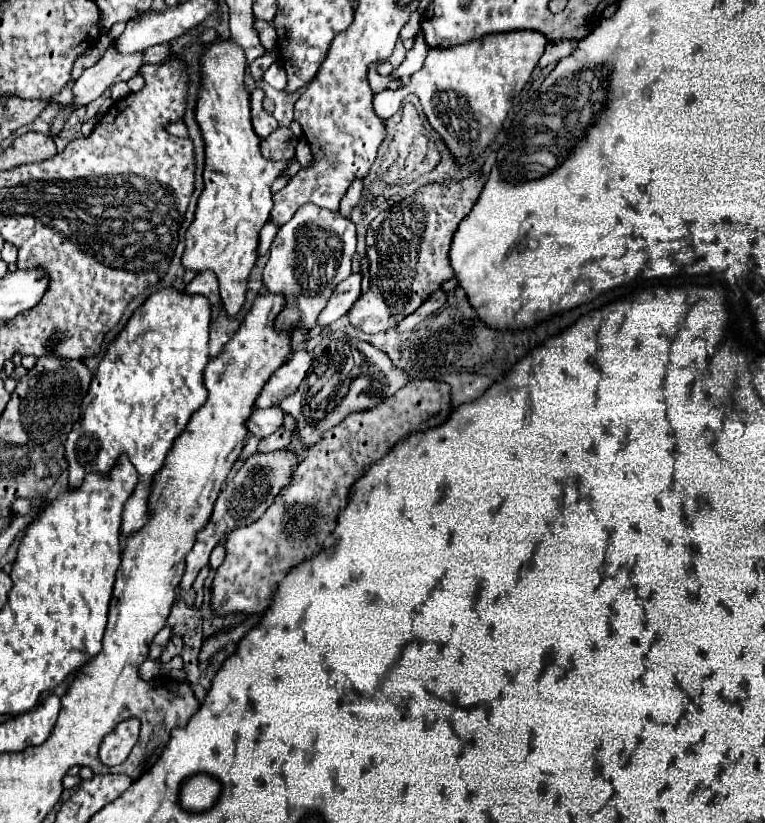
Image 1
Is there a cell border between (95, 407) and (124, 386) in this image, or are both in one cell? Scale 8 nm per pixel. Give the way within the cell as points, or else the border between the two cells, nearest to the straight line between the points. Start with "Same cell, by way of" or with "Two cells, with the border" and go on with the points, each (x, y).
Same cell, by way of (113, 383), (119, 377)

